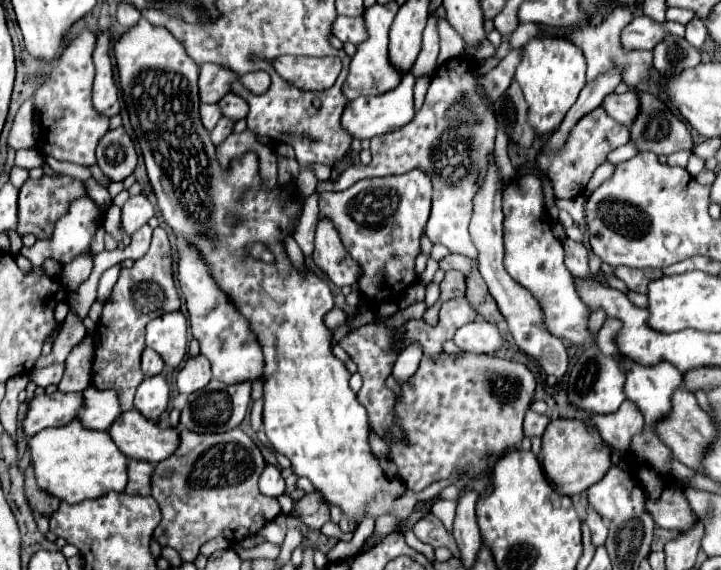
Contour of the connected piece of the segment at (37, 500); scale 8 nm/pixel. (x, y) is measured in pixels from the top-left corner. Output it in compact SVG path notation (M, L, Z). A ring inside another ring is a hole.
M32 465L26 469L26 473L24 473L24 475L26 475L26 479L24 479L24 493L26 493L28 507L30 507L32 511L36 511L36 513L44 515L44 517L50 517L50 515L58 509L60 501L58 501L56 497L50 497L48 493L44 493L44 491L40 491L40 489L38 489Z

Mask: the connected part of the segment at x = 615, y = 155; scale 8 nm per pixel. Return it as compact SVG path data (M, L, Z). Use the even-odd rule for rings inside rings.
M629 141L626 145L618 147L610 152L610 155L607 156L607 161L612 161L612 163L618 163L618 161L626 161L634 155L636 155L636 147L632 141Z

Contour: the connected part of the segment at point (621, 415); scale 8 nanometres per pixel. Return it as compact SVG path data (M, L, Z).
M624 401L616 413L608 413L608 417L592 417L600 437L622 453L630 451L630 439L642 431L644 417L640 409L632 401Z

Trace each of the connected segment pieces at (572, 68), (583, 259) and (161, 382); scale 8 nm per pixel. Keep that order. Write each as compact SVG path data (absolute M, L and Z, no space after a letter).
M538 35L522 47L522 59L516 67L516 81L528 103L528 121L538 135L554 131L568 109L576 103L578 93L586 85L586 59L582 51L560 35Z
M564 239L564 265L574 277L588 277L588 249L584 243Z
M162 375L146 377L134 397L134 407L148 419L156 421L168 407L168 383Z

